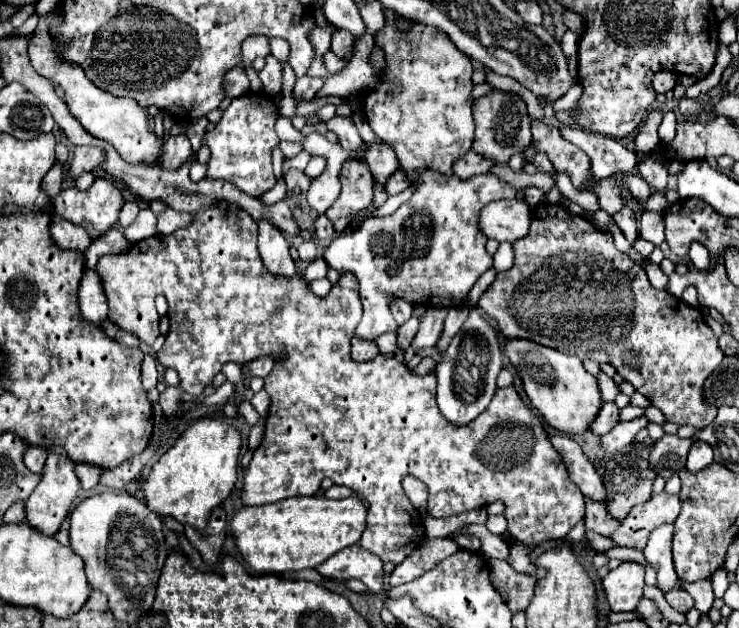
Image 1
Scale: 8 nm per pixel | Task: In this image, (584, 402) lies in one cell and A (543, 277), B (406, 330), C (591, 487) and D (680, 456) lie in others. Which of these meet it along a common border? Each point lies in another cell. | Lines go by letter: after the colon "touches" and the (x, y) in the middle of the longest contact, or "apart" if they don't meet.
A: touches (546, 345)
B: apart
C: touches (563, 433)
D: apart

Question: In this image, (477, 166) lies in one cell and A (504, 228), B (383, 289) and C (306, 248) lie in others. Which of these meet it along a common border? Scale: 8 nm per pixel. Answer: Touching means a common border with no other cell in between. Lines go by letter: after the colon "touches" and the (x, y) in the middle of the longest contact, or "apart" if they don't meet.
A: apart
B: touches (469, 177)
C: apart

